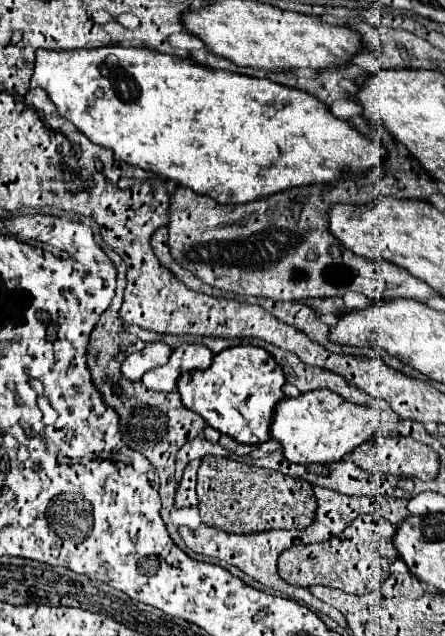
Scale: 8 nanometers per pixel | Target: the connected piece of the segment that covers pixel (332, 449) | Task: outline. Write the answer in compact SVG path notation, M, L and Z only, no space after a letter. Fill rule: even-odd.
M309 391L295 399L277 403L271 421L271 439L281 443L283 455L291 463L335 463L343 455L353 453L361 443L371 441L379 429L379 413L373 407L359 407L339 399L331 391Z

